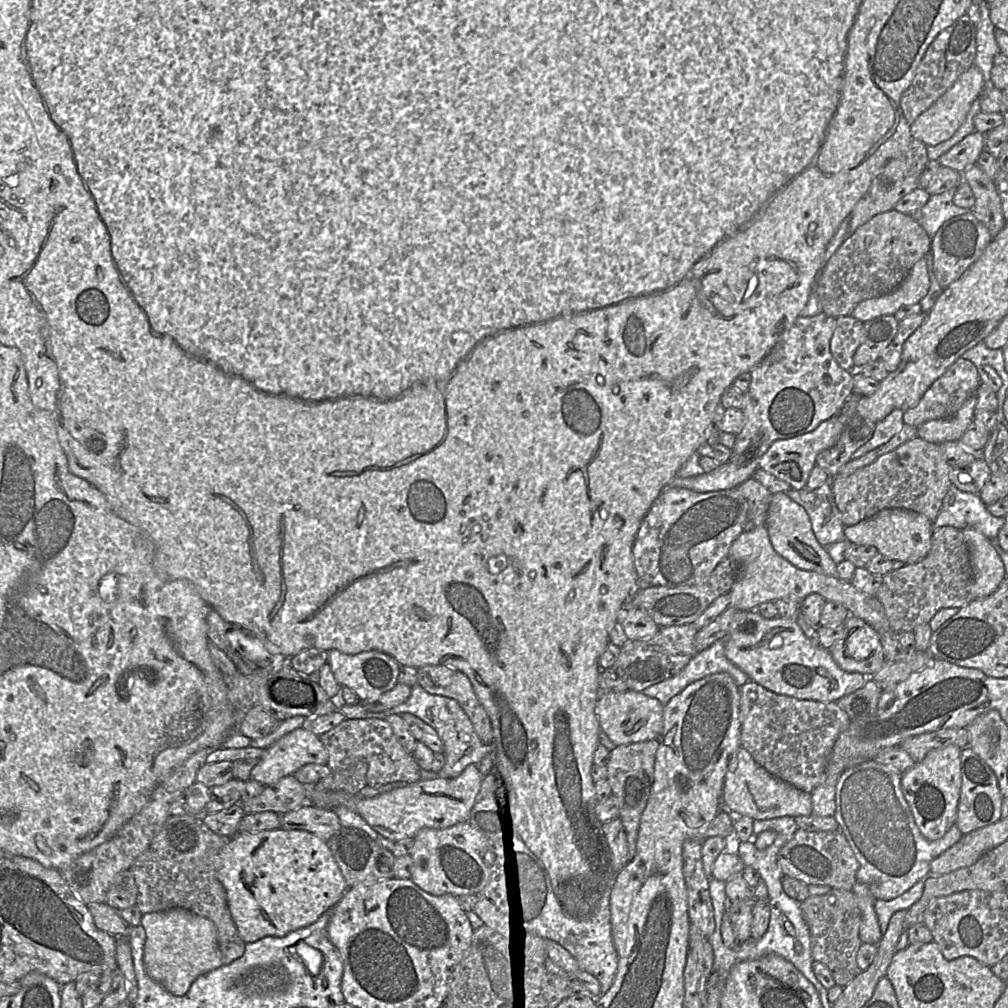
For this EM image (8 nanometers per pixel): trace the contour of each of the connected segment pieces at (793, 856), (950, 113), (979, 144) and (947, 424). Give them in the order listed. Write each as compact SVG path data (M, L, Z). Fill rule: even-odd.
M795 831L792 838L778 852L777 861L783 876L807 885L825 885L832 889L852 890L859 864L843 833L835 831Z
M975 64L972 65L931 107L920 114L910 125L912 138L920 140L927 146L935 146L950 139L964 123L972 103L982 94L985 86L986 82L982 73Z
M974 131L949 149L937 160L941 166L960 173L977 165L980 154L985 150L985 134Z
M976 394L969 397L961 408L951 417L929 420L917 427L917 437L942 444L947 441L959 441L974 420Z

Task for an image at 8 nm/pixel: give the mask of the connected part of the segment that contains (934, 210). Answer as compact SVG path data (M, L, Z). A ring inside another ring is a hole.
M952 188L942 194L930 195L927 203L913 215L927 235L932 238L939 228L948 220L973 209L961 208L953 203L957 188Z

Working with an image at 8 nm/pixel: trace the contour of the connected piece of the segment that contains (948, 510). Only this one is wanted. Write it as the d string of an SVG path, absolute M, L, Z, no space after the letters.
M951 484L933 522L933 529L945 526L959 530L972 528L991 540L997 537L1004 522L1005 517L995 517L988 512L979 494L960 491Z

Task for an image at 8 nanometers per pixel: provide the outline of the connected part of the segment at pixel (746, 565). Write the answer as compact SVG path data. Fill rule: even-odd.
M765 526L743 531L731 544L727 557L737 564L737 576L728 595L729 607L738 611L756 610L760 604L778 599L801 601L809 594L817 593L826 602L843 605L850 615L861 618L878 632L892 630L884 607L875 596L857 590L850 582L837 576L795 567L773 549Z

